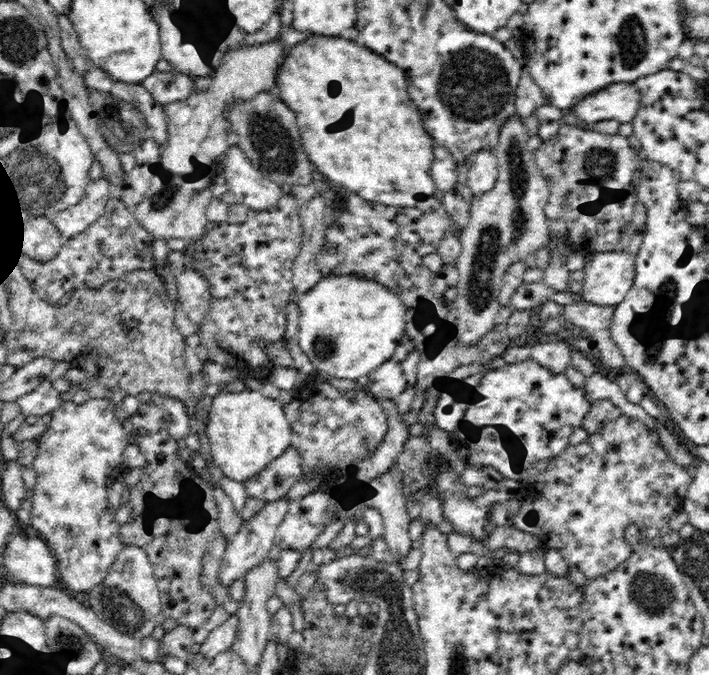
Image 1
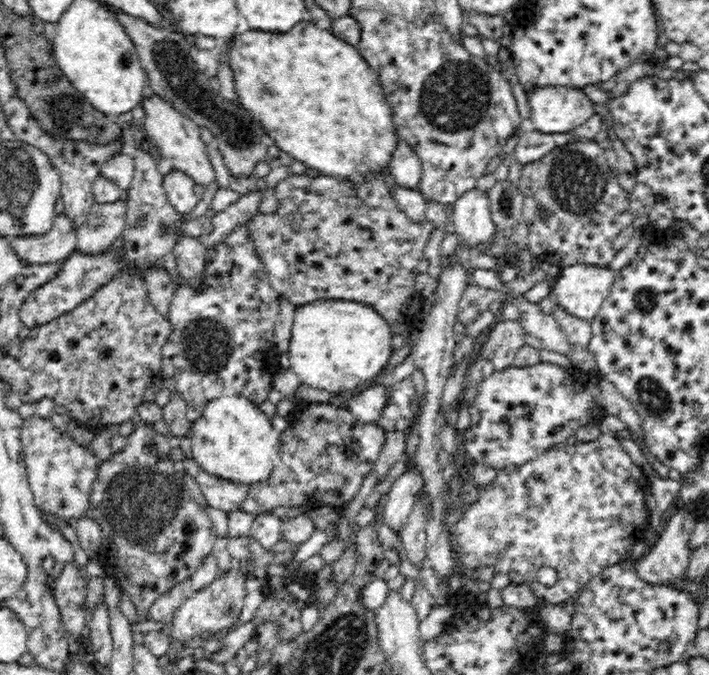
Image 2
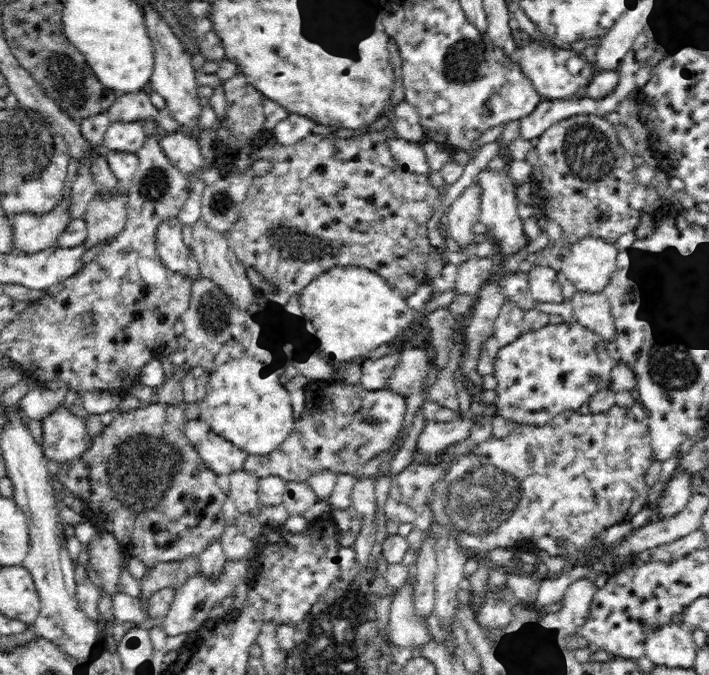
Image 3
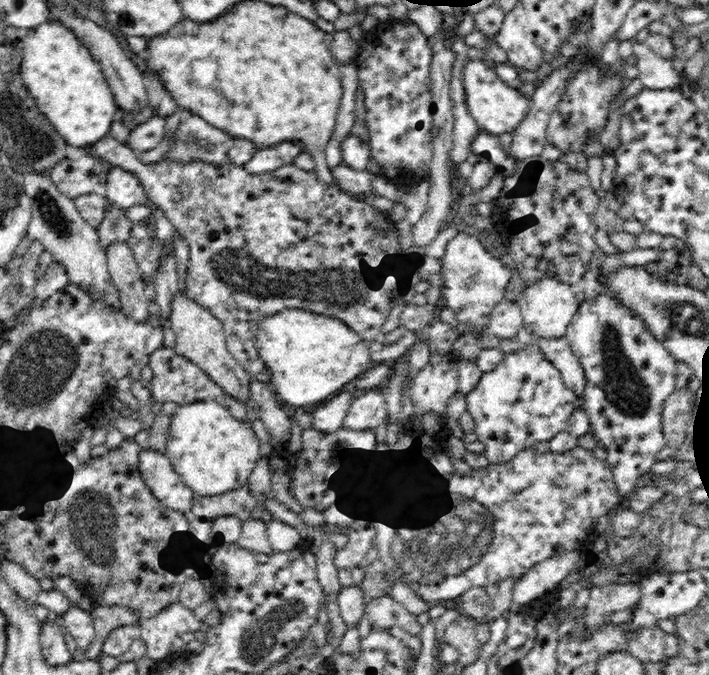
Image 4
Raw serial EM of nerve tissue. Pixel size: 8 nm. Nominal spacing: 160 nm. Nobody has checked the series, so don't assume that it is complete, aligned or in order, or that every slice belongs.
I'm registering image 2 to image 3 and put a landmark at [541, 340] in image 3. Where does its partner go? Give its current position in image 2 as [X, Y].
[533, 373]

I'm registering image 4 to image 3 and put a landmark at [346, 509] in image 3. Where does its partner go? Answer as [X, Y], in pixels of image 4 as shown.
[306, 549]

